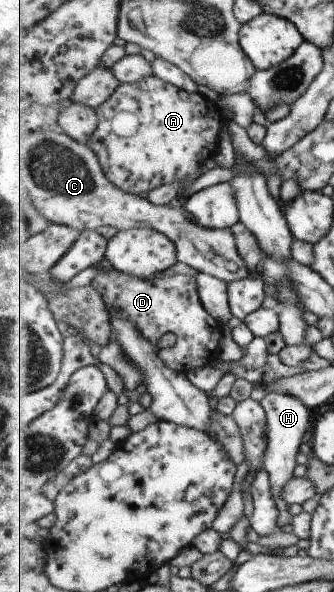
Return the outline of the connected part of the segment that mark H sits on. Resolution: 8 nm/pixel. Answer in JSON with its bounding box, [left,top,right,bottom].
[261,393,311,527]

